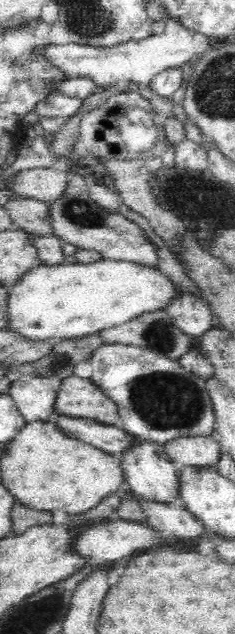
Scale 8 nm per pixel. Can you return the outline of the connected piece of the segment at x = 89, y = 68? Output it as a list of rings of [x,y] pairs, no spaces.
[[[166,20],[166,26],[161,34],[151,34],[142,41],[128,42],[114,47],[92,47],[69,42],[67,45],[51,45],[46,57],[54,61],[67,76],[89,76],[97,87],[145,87],[151,84],[153,77],[165,69],[179,68],[183,63],[189,62],[205,55],[217,46],[212,38],[206,35],[193,33],[183,29],[175,20]]]

